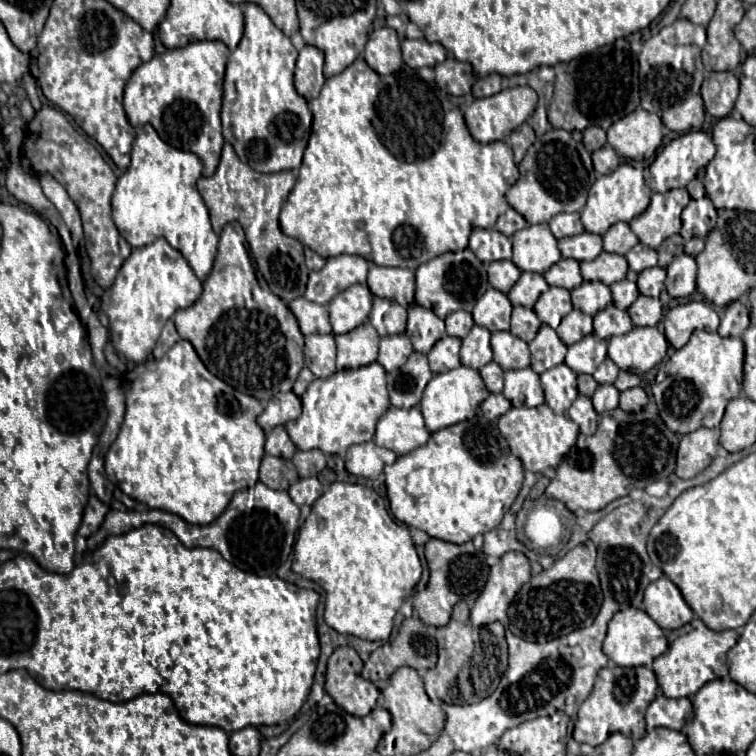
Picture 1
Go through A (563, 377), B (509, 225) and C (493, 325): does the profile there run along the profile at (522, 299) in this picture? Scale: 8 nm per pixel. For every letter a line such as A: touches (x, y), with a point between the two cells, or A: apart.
A: apart
B: apart
C: touches (509, 300)

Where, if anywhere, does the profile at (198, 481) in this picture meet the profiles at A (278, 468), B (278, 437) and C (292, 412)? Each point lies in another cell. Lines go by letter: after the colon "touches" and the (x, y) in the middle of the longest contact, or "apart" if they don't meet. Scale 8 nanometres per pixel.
A: touches (259, 467)
B: touches (264, 444)
C: touches (258, 423)

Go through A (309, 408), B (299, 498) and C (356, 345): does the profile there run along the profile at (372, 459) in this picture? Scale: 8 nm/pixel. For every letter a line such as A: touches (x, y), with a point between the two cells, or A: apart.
A: touches (356, 443)
B: apart
C: apart

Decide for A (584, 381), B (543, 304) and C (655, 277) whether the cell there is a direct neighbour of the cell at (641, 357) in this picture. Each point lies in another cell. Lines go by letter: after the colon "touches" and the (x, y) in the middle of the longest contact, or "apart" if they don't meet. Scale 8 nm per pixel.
A: apart
B: apart
C: apart

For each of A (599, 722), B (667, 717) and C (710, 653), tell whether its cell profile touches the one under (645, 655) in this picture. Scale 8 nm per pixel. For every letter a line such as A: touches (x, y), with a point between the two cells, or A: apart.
A: touches (632, 667)
B: apart
C: touches (661, 653)

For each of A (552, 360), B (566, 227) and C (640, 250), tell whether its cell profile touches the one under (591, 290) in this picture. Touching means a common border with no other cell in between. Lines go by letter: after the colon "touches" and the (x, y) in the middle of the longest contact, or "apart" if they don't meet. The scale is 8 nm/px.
A: apart
B: apart
C: apart

